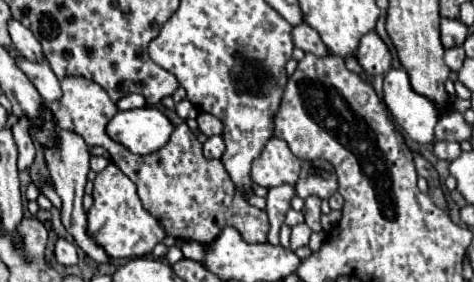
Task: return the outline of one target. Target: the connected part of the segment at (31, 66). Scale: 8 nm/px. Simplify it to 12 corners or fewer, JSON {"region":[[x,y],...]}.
{"region":[[17,59],[17,67],[51,103],[61,99],[61,85],[49,61]]}

